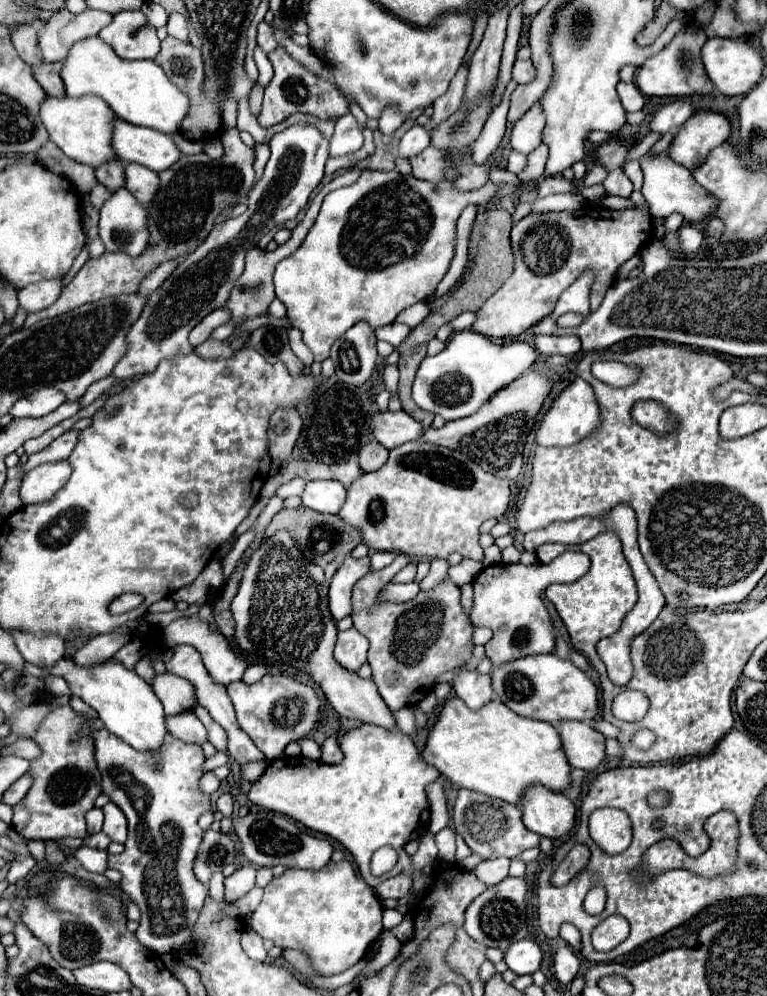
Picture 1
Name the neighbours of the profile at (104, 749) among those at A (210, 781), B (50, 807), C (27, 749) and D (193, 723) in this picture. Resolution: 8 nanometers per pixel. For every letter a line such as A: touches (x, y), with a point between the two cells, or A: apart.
A: touches (200, 787)
B: touches (95, 758)
C: apart
D: touches (183, 740)

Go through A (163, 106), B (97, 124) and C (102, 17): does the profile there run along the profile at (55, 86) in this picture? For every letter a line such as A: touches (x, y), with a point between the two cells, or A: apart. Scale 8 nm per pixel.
A: touches (62, 78)
B: touches (56, 96)
C: touches (52, 62)

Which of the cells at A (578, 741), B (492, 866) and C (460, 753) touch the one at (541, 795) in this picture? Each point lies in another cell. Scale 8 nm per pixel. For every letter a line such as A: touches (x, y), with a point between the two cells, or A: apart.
A: apart
B: apart
C: touches (542, 786)

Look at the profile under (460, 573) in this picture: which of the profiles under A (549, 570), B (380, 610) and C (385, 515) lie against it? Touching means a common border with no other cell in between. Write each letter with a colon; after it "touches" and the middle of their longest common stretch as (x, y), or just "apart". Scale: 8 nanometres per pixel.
A: touches (477, 574)
B: touches (454, 583)
C: touches (473, 559)

